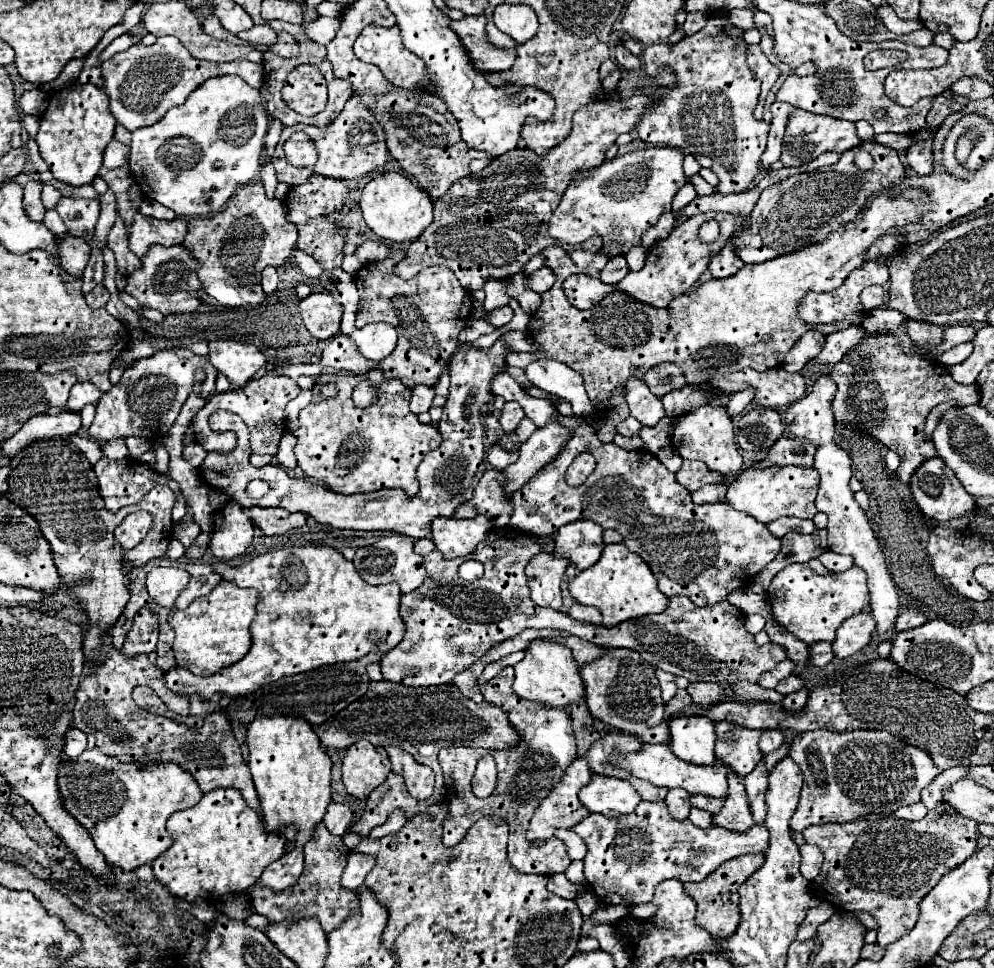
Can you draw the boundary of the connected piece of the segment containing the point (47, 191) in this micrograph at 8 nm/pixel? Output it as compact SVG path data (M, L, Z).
M44 186L44 190L42 190L42 202L44 202L44 206L48 210L52 210L52 208L58 206L58 200L60 200L60 192L54 190L52 186Z

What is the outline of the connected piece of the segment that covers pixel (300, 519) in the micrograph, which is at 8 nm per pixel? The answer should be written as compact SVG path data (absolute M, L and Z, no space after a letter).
M254 506L254 508L250 508L250 518L266 536L282 534L286 530L306 524L306 516L302 512L286 512L282 508Z

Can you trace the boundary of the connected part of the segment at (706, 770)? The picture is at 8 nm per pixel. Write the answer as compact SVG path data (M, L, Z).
M644 744L644 748L636 754L626 754L626 756L612 756L612 762L616 766L622 766L630 770L636 778L648 780L656 786L666 786L666 788L682 788L688 794L704 794L704 796L714 796L714 798L726 798L728 794L728 774L730 768L726 764L710 764L710 766L698 766L698 764L686 764L684 760L678 760L674 752L666 744Z

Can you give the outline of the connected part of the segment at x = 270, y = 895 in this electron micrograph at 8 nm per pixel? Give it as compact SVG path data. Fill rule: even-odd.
M316 824L310 842L304 846L304 870L298 878L298 884L292 888L274 892L262 884L254 884L250 890L252 904L256 904L256 912L270 918L272 922L282 922L284 918L318 918L324 932L330 934L338 924L342 924L354 910L358 910L356 892L342 890L340 878L348 860L348 848L344 846L340 836L334 836L326 830L324 824Z

